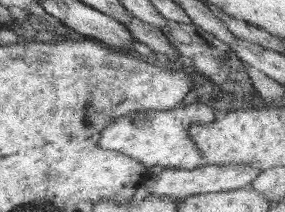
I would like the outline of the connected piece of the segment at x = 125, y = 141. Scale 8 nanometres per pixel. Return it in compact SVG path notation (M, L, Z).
M194 102L187 106L180 105L170 110L135 110L107 125L101 135L101 149L119 151L133 158L145 167L161 165L169 169L193 170L203 166L201 150L195 147L188 130L194 125L203 125L215 120L215 113L209 105Z

